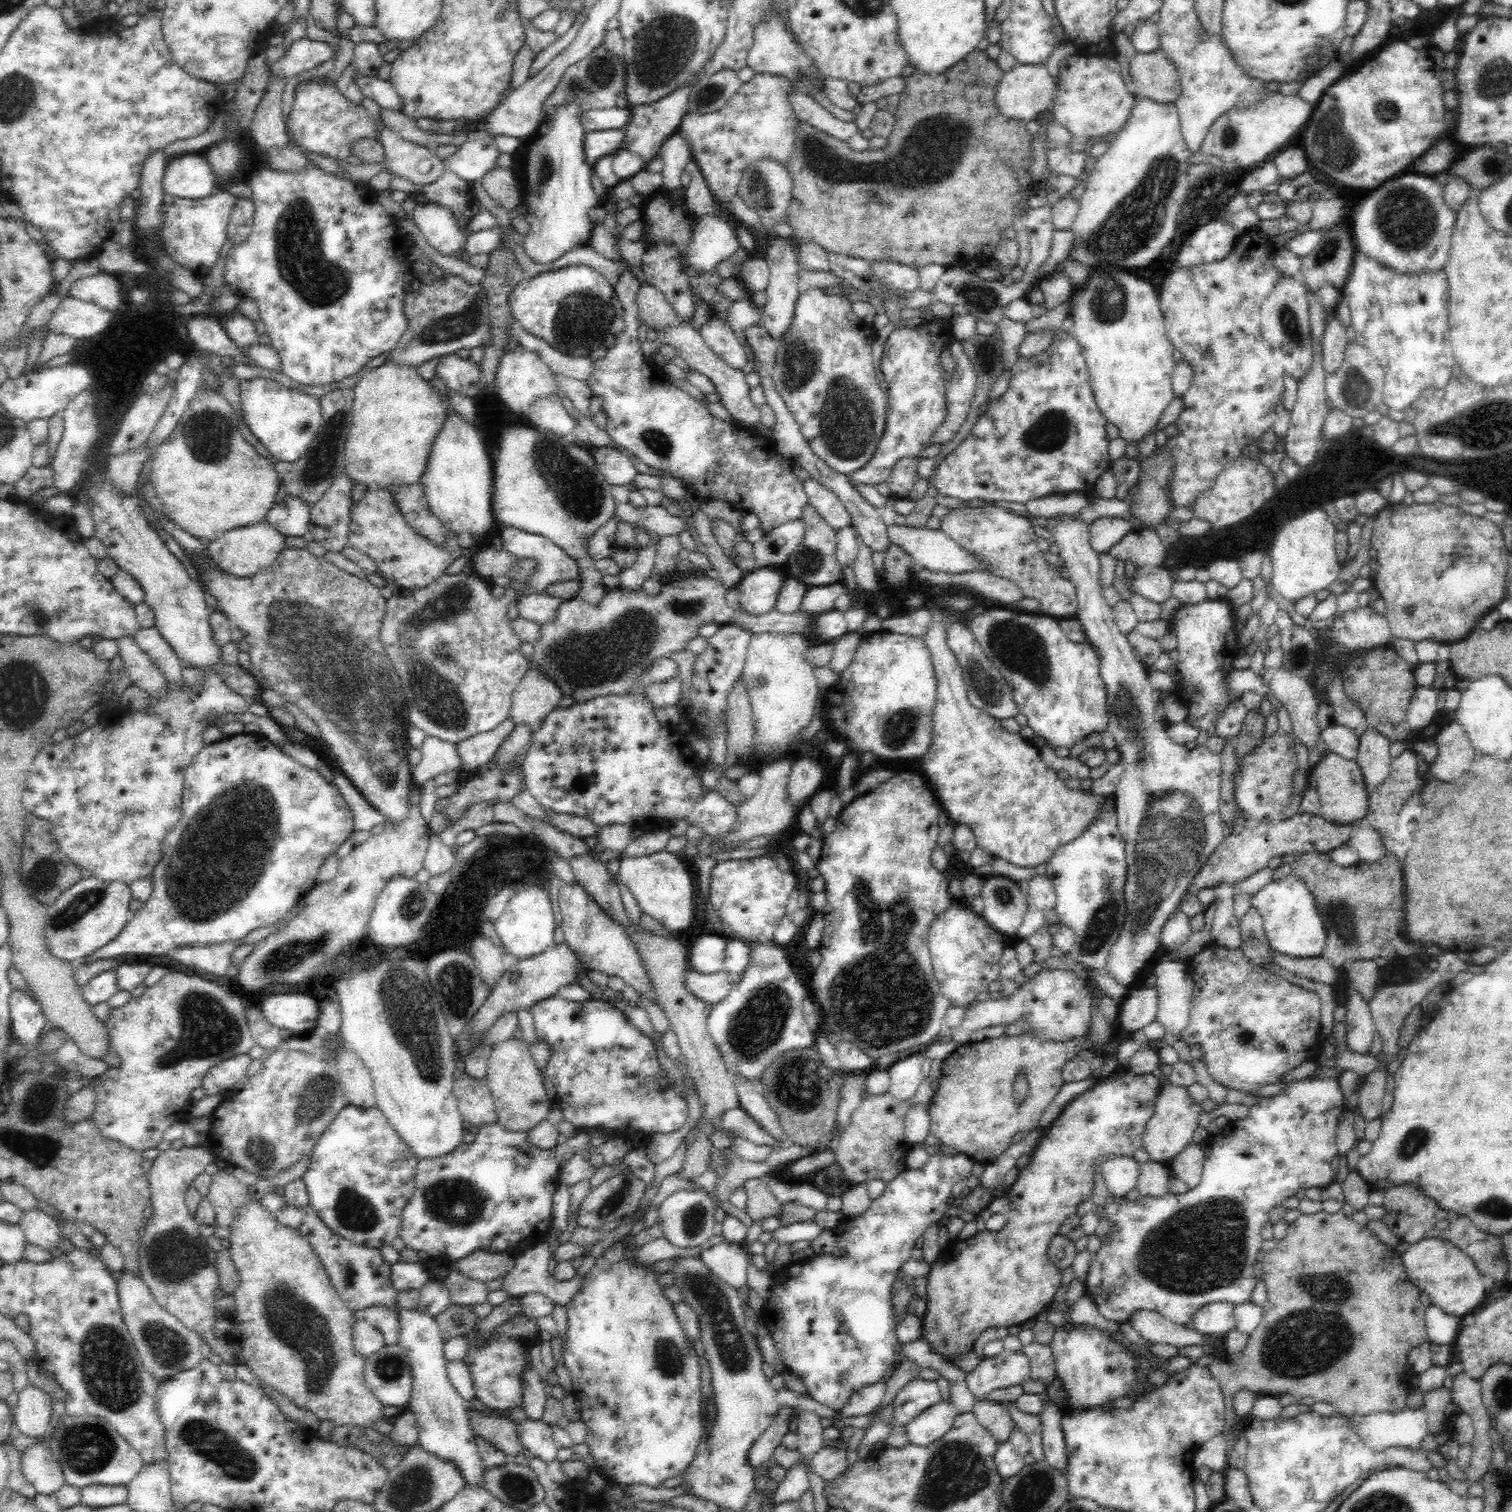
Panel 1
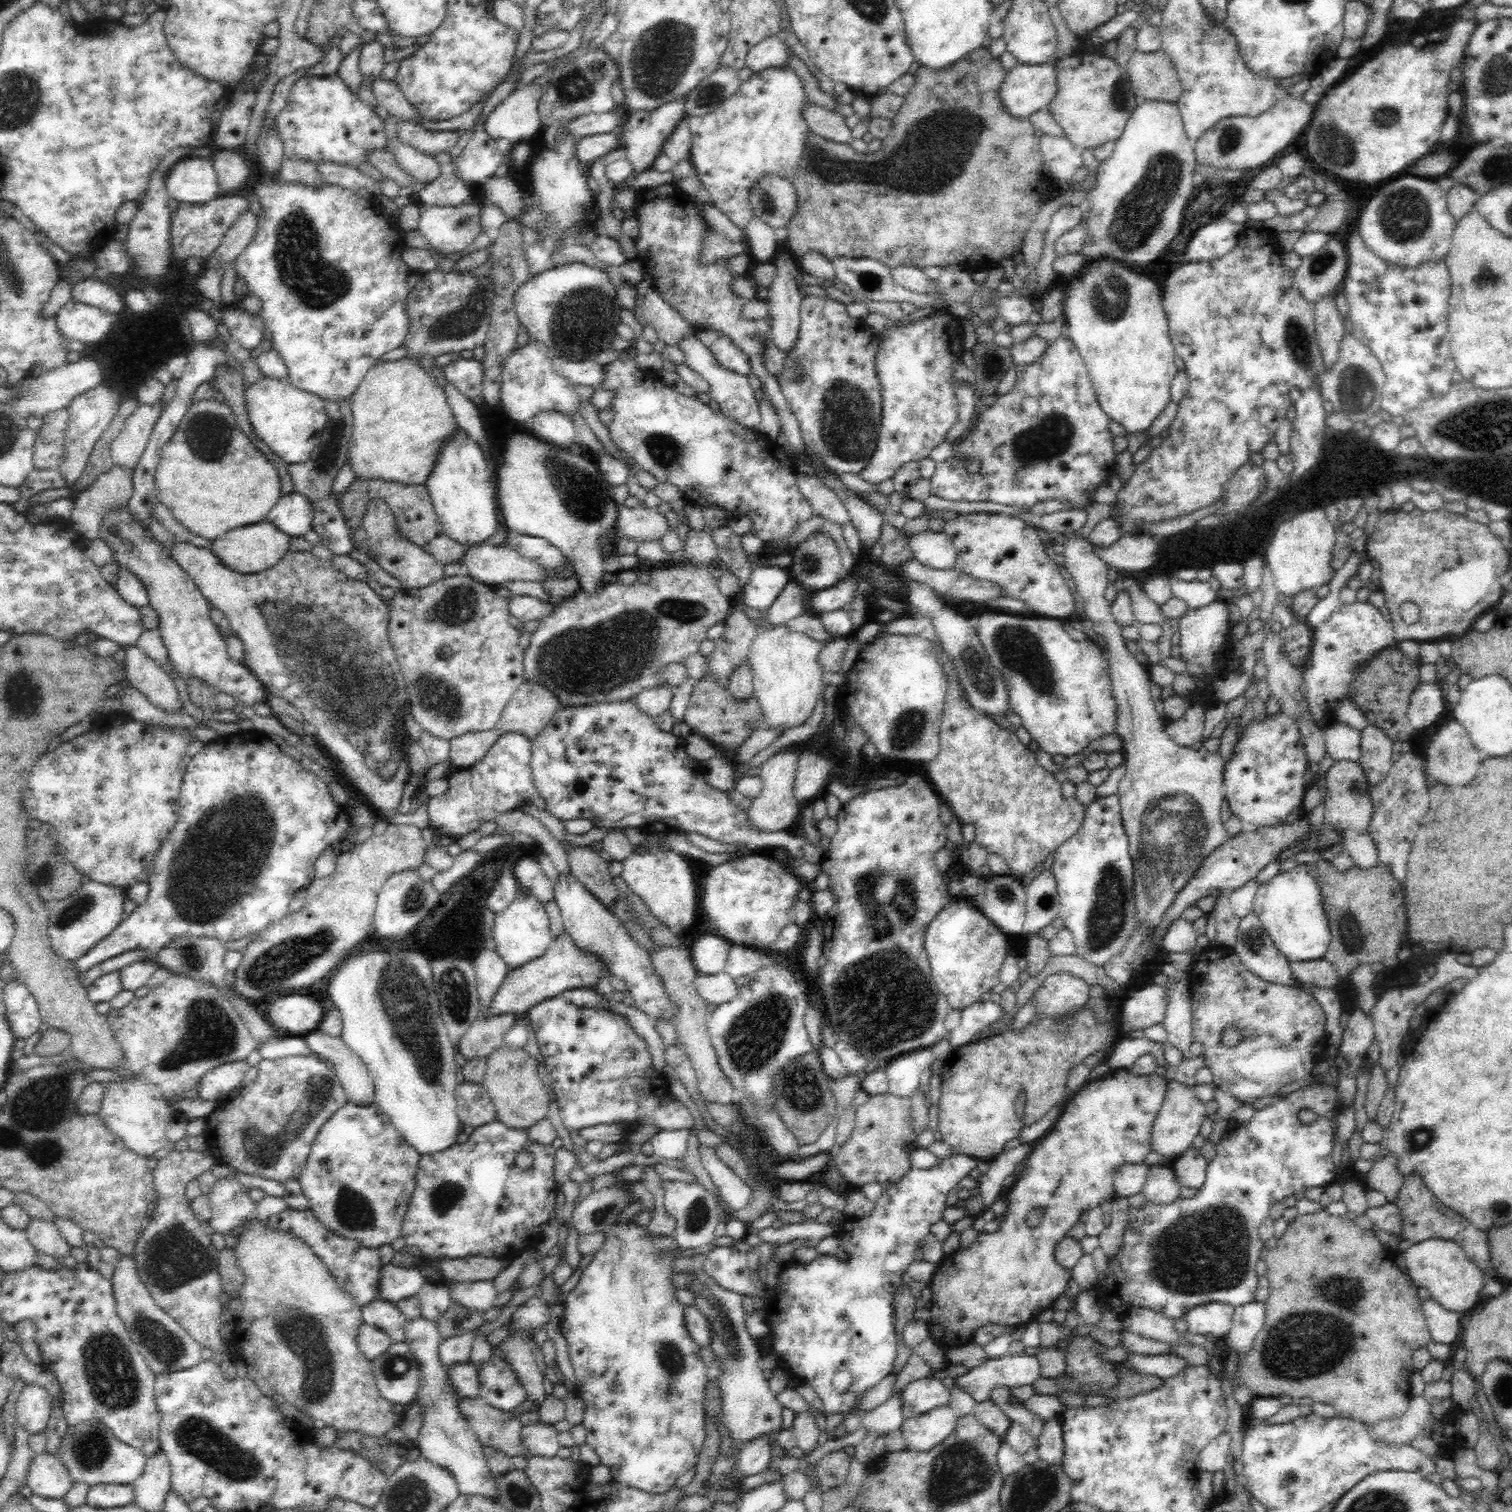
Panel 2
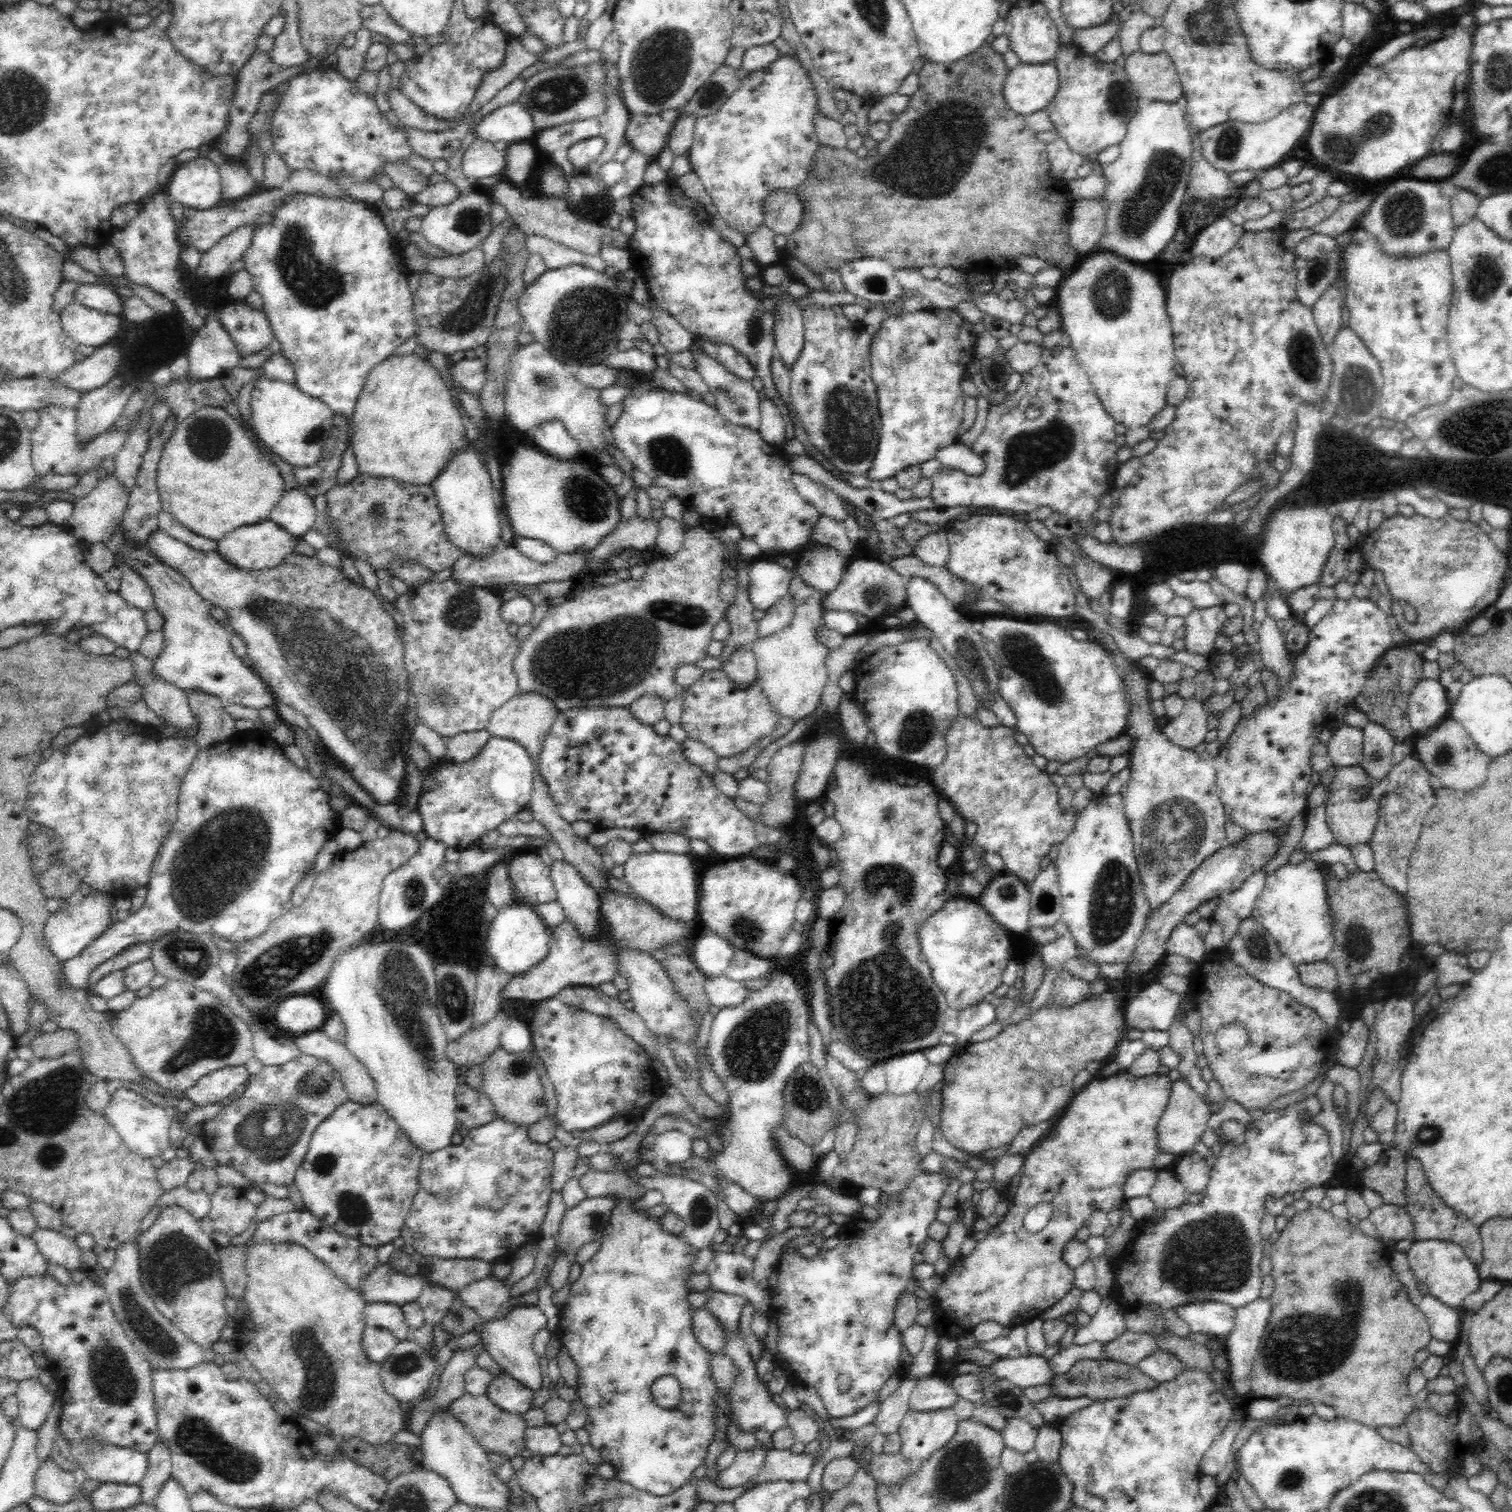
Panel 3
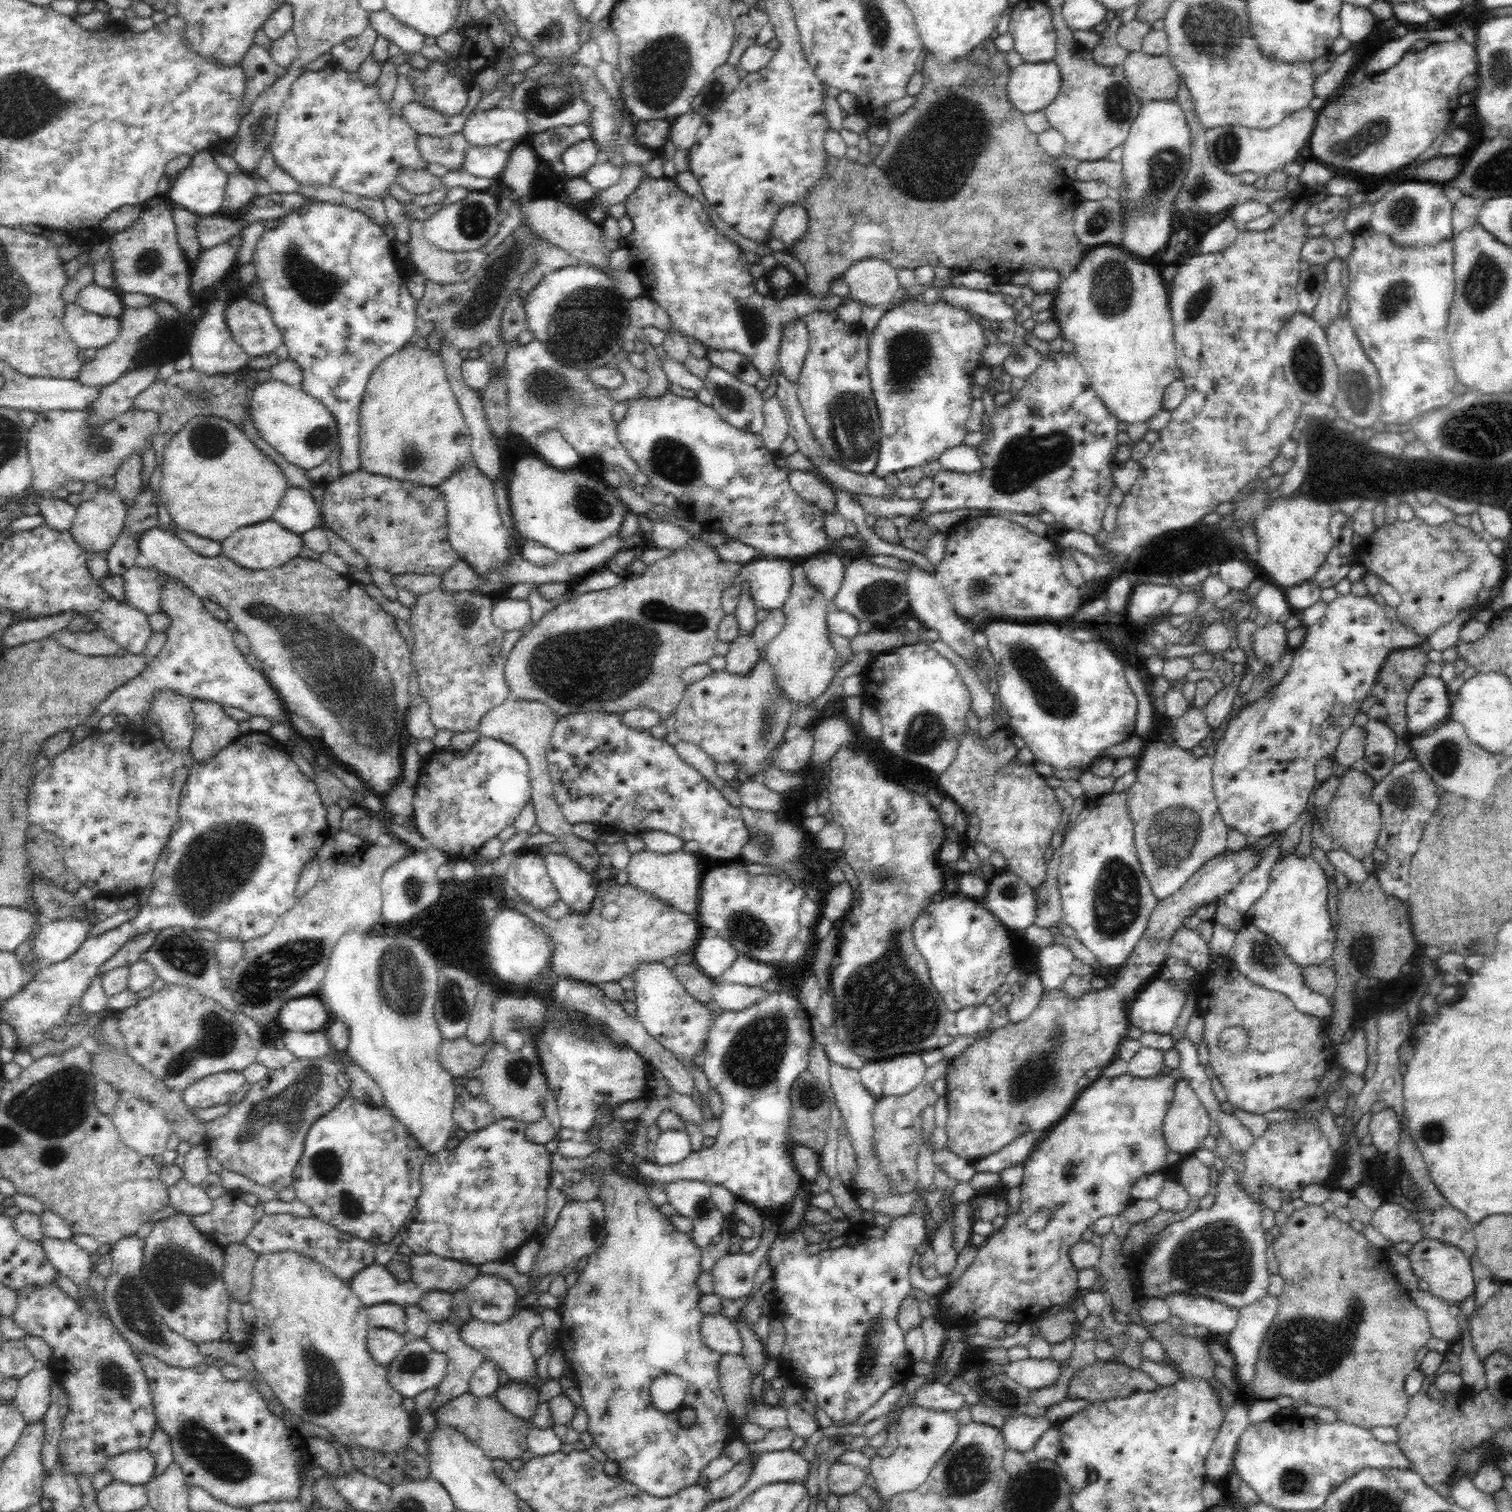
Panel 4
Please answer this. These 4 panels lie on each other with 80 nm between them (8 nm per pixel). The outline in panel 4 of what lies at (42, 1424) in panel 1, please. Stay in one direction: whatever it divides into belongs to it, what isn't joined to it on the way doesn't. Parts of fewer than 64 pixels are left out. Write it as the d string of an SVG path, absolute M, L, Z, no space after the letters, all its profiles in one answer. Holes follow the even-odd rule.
M39 1365L19 1378L19 1386L13 1401L22 1417L26 1419L26 1424L43 1420L52 1402L50 1388L55 1379L55 1372L45 1365Z

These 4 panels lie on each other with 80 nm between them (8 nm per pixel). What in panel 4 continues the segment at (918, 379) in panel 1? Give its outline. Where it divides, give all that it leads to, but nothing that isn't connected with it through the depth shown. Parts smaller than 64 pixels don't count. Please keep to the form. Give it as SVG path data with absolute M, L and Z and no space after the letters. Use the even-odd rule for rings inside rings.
M915 288L910 290L913 294L911 298L904 298L906 302L900 302L892 306L887 306L887 311L881 316L878 324L869 332L868 348L869 348L869 377L876 406L881 420L881 439L879 444L879 454L876 466L872 473L878 477L884 478L889 474L906 470L907 468L922 467L932 460L939 460L942 452L946 452L948 448L964 444L964 438L969 434L967 430L968 416L970 416L970 406L972 406L972 389L970 385L973 383L972 374L978 368L978 364L982 363L982 350L988 344L982 326L968 313L964 307L957 307L946 302L936 301L933 304L925 304L920 299L920 290Z

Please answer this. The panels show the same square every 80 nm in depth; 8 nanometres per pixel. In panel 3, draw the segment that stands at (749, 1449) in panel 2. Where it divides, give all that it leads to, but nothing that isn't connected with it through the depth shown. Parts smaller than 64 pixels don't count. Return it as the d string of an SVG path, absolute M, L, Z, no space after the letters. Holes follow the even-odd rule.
M755 1447L750 1450L736 1451L733 1463L721 1470L716 1478L712 1478L714 1484L720 1488L736 1488L746 1484L761 1469L764 1464L767 1449Z

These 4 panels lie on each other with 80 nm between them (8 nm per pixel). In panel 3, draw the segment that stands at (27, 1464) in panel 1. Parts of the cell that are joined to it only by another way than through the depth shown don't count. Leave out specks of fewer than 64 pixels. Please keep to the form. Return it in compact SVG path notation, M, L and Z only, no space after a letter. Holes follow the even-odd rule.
M51 1459L38 1464L34 1474L35 1496L54 1504L66 1504L74 1501L77 1490L75 1476L71 1472L60 1468Z

